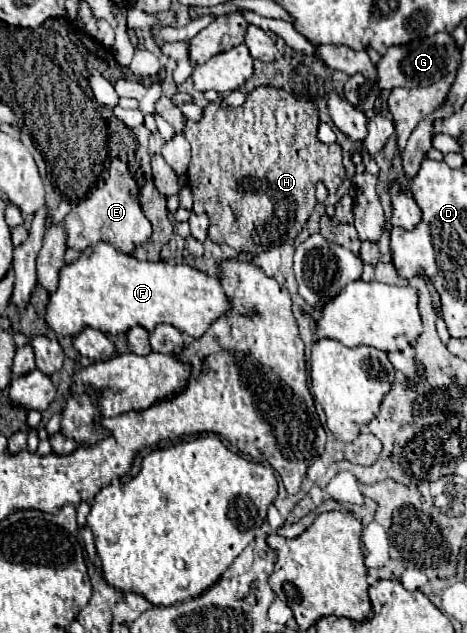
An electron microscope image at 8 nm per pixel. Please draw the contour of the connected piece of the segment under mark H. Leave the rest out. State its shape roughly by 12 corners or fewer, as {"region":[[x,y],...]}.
{"region":[[278,87],[186,123],[194,213],[240,253],[292,241],[346,169]]}

